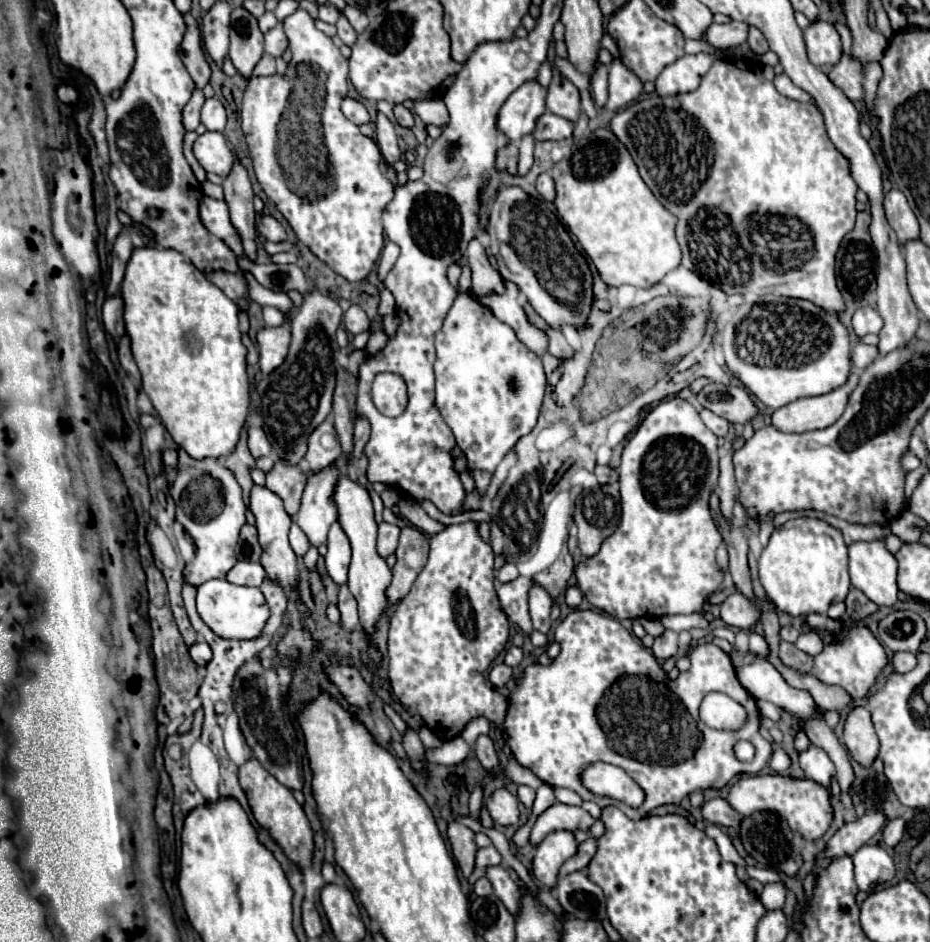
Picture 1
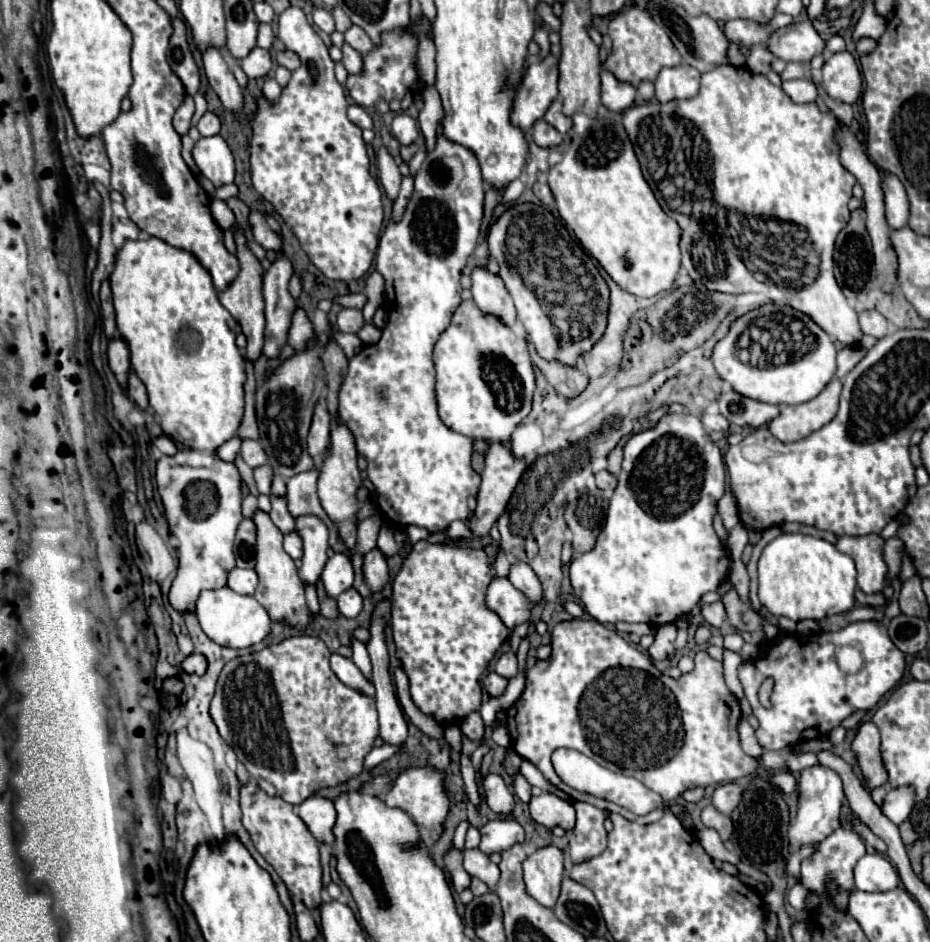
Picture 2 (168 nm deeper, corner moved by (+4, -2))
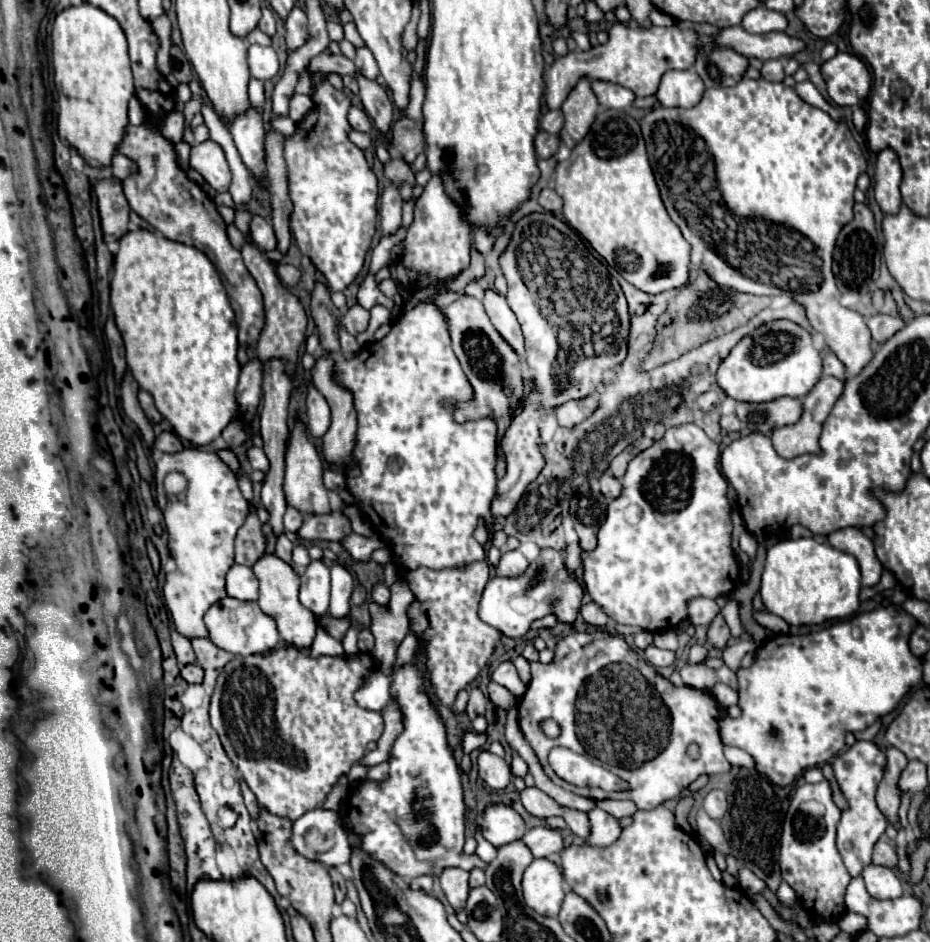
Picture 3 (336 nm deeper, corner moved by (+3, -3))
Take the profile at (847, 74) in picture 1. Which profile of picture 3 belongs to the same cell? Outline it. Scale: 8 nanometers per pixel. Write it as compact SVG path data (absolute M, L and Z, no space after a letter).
M838 52L822 64L828 96L838 106L856 106L871 91L872 76L867 64L856 54Z

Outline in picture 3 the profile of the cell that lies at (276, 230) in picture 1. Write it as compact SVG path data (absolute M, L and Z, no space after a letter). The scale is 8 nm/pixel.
M254 216L250 222L250 230L252 230L252 238L258 242L258 246L262 250L274 250L276 248L276 236L274 236L274 228L268 220Z

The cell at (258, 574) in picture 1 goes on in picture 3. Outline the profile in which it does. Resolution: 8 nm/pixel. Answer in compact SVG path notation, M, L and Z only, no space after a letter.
M234 564L226 574L228 596L238 600L256 600L258 598L258 580L248 566Z

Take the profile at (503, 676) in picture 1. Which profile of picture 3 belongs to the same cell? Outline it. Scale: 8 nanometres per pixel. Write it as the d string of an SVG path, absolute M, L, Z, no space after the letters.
M490 682L490 686L488 686L488 694L490 694L490 700L494 702L494 706L496 708L510 708L512 706L512 694L510 694L510 690L506 690L504 686L498 686L496 682Z

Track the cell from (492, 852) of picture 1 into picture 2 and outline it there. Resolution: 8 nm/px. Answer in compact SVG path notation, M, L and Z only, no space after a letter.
M499 817L481 827L479 851L483 851L485 855L503 853L511 849L515 843L523 843L523 841L525 841L523 827L511 817Z

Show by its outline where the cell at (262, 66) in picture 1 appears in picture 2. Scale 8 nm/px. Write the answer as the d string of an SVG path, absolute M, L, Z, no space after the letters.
M255 47L253 53L249 53L249 57L245 57L245 61L241 61L241 69L245 71L245 75L249 79L257 79L257 77L267 77L273 69L273 61L271 61L271 53Z

